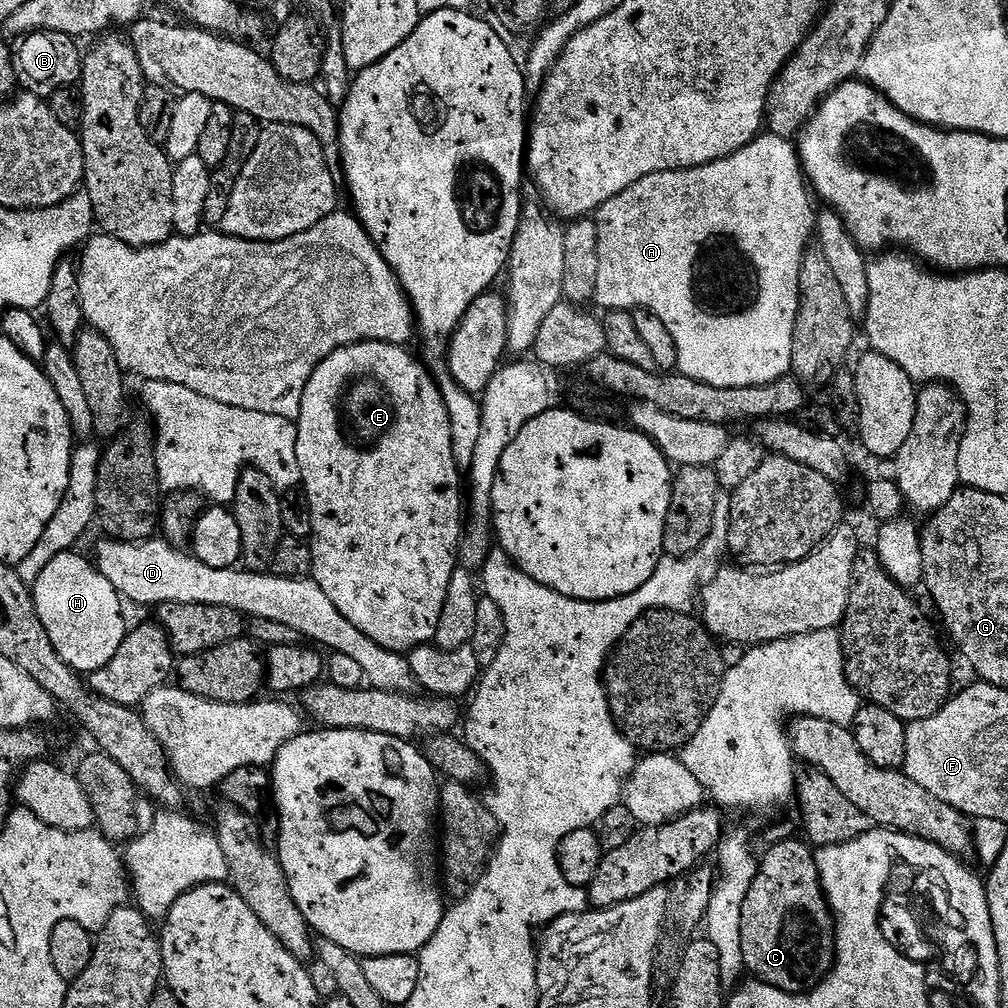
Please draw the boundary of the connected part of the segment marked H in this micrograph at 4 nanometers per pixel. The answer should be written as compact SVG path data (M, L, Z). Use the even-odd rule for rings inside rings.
M73 550L58 554L30 587L38 618L42 626L46 626L46 634L50 634L54 650L58 650L58 658L75 672L91 674L106 666L106 662L118 654L118 646L122 646L126 635L125 605L120 593L110 586L95 563L78 553Z

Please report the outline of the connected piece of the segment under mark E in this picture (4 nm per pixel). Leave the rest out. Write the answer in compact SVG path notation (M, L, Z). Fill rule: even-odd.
M377 340L351 344L334 350L334 354L330 354L330 358L323 360L314 370L310 382L306 382L306 390L302 394L300 418L295 421L298 434L300 484L310 502L312 519L311 579L316 580L318 586L322 586L326 598L330 598L330 602L338 606L338 614L342 614L346 622L351 622L355 628L362 630L366 638L374 638L378 646L401 654L413 652L414 649L435 641L438 618L442 618L442 606L446 604L446 590L450 590L450 578L458 567L458 553L462 539L462 524L460 528L462 472L454 462L450 414L440 393L439 383L428 377L427 370L423 368L425 365L419 359L416 361L408 351L407 347Z

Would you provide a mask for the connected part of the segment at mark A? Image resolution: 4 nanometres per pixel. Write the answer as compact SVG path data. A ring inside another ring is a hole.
M771 134L758 135L742 146L742 150L706 166L650 174L642 178L642 182L634 182L634 186L622 190L622 194L610 198L610 202L594 213L598 230L598 286L595 303L600 303L604 310L645 308L658 314L658 318L666 322L666 330L670 330L670 335L674 337L674 346L678 346L676 366L679 375L706 382L710 386L758 386L787 376L792 372L792 339L796 315L800 309L800 267L805 252L809 251L808 239L813 239L818 215L817 209L812 209L811 199L813 197L806 183L797 145L792 140Z

